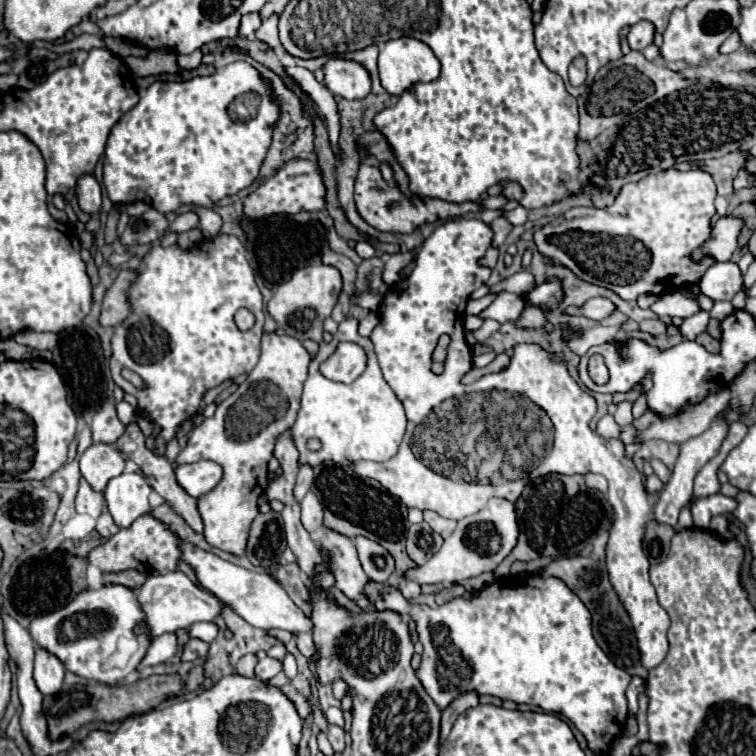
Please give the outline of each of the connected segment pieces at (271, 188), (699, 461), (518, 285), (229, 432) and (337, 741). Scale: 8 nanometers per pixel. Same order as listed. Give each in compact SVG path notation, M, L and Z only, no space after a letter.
M291 160L281 166L269 180L265 180L257 190L245 196L243 212L251 220L263 220L275 214L299 214L299 212L313 212L325 210L325 186L321 182L321 174L315 162L311 160Z
M719 414L719 416L711 422L711 426L709 426L701 436L691 438L691 440L687 440L687 442L681 444L681 454L679 454L677 464L675 464L675 468L673 468L673 476L671 476L669 484L663 488L663 492L659 494L659 500L657 500L655 506L653 506L653 520L655 520L655 522L667 524L667 526L673 528L675 527L675 524L678 523L679 512L693 500L691 488L693 488L693 480L695 480L699 468L703 468L703 464L707 464L707 462L717 454L717 450L719 450L723 438L727 436L727 428L729 428L729 426L723 422L723 418L721 418L721 414Z
M519 272L519 274L511 276L509 280L503 280L501 284L493 286L491 292L493 294L499 294L503 290L511 290L511 292L521 292L521 296L525 298L527 292L531 292L531 288L535 288L535 280L533 280L531 272Z
M265 332L261 340L261 358L249 378L239 384L235 394L217 406L211 418L205 418L191 432L187 446L177 456L177 464L213 460L223 468L223 482L219 482L213 492L197 498L197 510L205 524L203 534L213 548L233 556L245 554L249 526L259 514L259 498L267 490L267 462L273 456L277 436L295 422L309 360L309 352L293 336Z
M329 724L329 728L327 728L327 738L329 738L329 742L331 742L331 746L333 746L335 752L341 752L341 750L345 748L345 732L343 732L341 726Z

